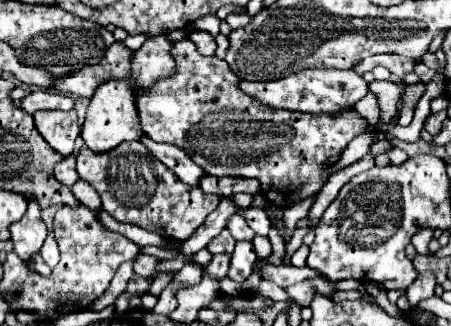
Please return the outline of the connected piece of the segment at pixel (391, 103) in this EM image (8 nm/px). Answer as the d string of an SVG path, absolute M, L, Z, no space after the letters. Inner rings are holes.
M373 80L369 84L369 90L377 94L379 98L379 108L381 108L381 120L383 122L389 122L393 116L395 116L395 106L397 106L397 100L399 100L399 86L393 84L393 82L379 82L379 80Z

